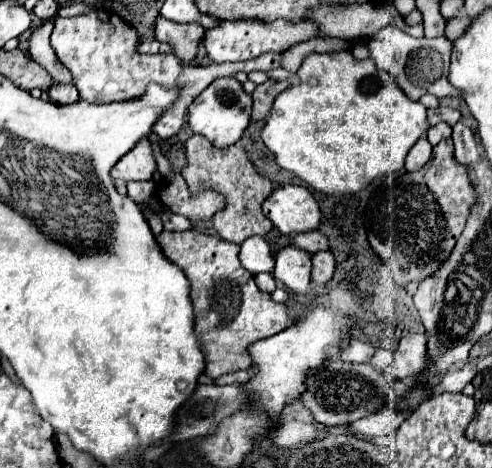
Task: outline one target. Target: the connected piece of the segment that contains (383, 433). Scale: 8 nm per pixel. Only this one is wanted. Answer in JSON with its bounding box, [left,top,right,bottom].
[350,407,406,437]

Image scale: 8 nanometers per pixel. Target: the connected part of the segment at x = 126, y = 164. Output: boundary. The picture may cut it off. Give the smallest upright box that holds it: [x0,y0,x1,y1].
[112,139,156,181]

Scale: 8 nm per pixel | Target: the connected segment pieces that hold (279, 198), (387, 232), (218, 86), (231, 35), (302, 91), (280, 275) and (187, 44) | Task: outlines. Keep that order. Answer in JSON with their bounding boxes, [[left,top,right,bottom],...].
[[262,185,322,235],[366,139,476,287],[188,77,252,149],[204,19,318,63],[262,51,428,195],[274,247,312,295],[156,15,204,63]]

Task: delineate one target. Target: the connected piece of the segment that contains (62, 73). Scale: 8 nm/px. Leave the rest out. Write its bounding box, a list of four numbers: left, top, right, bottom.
[30,21,72,83]

